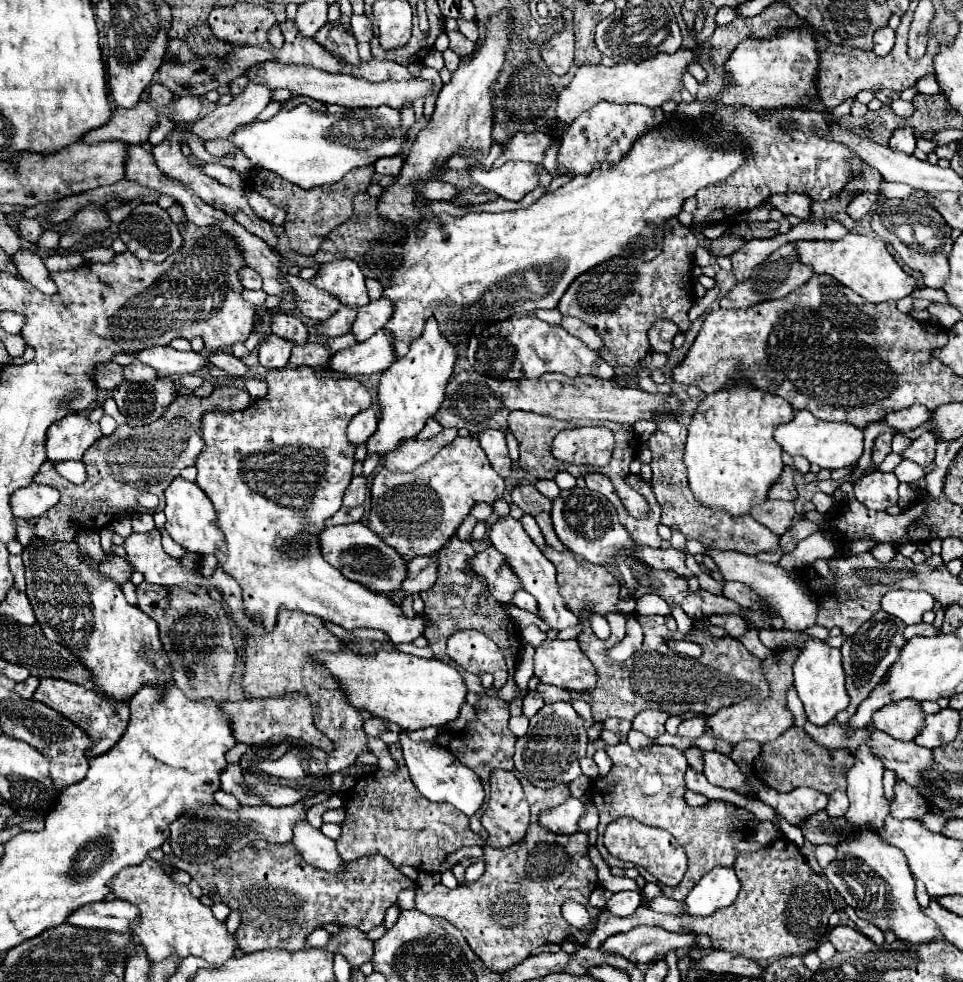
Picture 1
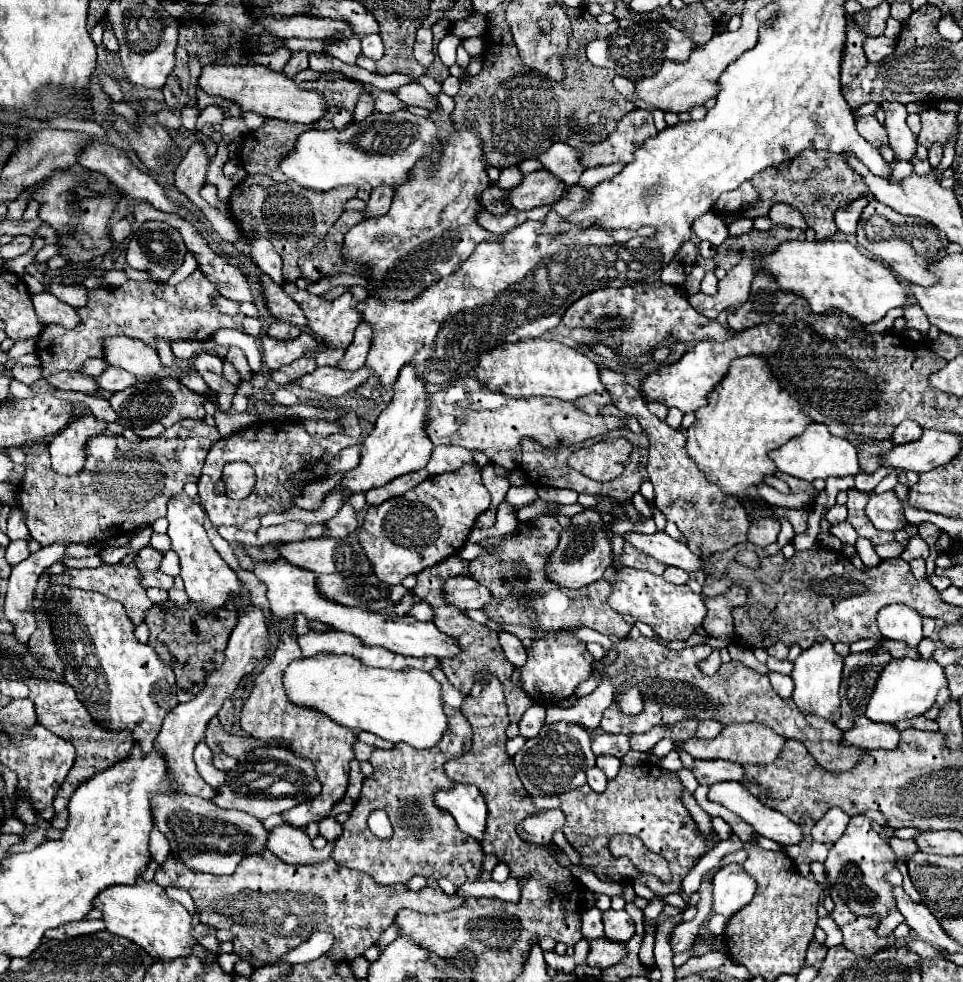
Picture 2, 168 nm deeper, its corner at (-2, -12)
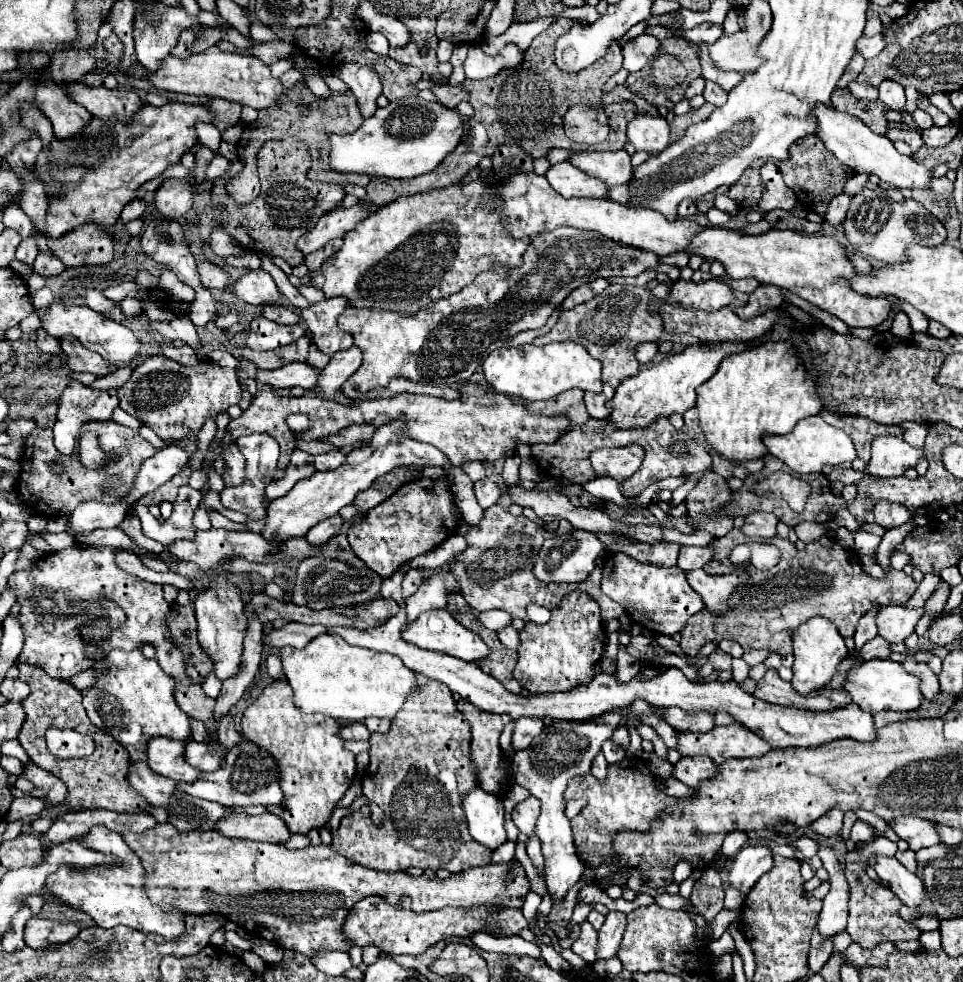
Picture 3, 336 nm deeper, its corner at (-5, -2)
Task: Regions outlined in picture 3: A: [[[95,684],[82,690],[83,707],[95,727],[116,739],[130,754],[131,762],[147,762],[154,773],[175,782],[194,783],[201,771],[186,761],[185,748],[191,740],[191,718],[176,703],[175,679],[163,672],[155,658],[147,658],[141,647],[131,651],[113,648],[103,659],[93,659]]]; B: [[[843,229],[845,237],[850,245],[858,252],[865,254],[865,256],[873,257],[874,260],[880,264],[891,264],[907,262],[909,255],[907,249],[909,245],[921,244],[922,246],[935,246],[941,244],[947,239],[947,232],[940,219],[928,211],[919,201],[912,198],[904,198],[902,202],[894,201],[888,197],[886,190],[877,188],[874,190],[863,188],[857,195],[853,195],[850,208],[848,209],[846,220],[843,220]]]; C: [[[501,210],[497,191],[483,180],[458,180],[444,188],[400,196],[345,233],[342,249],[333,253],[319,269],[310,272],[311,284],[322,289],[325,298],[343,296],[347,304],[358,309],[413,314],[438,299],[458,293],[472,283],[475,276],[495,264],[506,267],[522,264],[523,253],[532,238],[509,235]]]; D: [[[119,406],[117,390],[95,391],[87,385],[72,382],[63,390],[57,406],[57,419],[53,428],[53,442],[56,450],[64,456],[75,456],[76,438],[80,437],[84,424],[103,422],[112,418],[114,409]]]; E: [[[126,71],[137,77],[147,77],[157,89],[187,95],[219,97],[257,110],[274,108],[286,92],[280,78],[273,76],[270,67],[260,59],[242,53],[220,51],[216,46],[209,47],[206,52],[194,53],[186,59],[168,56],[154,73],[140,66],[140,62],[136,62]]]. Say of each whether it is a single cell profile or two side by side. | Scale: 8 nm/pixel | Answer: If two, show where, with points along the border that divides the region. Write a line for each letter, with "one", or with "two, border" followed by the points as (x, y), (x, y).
A: two, border (188, 740), (179, 740), (164, 735), (154, 736), (146, 744), (147, 761)
B: one
C: one
D: one
E: one

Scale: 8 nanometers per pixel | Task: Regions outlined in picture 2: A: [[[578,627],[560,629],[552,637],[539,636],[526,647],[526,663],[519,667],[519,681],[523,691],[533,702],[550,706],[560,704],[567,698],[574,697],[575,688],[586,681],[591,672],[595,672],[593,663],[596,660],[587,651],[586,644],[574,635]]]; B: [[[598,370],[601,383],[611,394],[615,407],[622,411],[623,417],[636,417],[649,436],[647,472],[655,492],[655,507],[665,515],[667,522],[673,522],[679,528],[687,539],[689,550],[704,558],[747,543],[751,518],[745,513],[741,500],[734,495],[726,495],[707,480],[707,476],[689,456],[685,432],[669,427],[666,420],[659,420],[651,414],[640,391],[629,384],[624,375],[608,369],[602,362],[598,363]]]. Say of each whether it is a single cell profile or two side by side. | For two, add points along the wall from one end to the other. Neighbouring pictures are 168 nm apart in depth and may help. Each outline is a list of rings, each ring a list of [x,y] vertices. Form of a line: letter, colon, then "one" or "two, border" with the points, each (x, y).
A: one
B: one

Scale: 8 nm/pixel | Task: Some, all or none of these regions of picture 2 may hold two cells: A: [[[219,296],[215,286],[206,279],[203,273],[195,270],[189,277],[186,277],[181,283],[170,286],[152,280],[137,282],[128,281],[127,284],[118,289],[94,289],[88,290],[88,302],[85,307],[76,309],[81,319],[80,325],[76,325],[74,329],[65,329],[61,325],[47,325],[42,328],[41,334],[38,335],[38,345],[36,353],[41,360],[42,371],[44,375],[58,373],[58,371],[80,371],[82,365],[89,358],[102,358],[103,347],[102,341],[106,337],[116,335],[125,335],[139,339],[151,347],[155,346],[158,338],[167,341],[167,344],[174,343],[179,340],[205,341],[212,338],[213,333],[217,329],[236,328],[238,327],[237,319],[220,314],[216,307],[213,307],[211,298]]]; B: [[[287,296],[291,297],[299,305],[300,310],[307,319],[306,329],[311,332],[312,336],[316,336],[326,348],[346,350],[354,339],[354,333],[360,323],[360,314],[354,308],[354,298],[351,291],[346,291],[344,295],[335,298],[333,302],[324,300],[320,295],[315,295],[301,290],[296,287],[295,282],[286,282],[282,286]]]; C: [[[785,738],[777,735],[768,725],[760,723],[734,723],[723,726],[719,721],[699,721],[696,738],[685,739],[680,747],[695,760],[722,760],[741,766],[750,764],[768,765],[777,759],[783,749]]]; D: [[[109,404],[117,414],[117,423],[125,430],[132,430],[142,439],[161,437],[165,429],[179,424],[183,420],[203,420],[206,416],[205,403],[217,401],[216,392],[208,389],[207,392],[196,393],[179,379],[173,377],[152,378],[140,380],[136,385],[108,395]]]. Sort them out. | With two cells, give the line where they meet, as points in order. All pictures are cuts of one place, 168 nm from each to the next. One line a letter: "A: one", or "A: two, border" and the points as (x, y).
A: one
B: one
C: two, border (724, 726), (720, 733), (710, 739), (696, 738)
D: one

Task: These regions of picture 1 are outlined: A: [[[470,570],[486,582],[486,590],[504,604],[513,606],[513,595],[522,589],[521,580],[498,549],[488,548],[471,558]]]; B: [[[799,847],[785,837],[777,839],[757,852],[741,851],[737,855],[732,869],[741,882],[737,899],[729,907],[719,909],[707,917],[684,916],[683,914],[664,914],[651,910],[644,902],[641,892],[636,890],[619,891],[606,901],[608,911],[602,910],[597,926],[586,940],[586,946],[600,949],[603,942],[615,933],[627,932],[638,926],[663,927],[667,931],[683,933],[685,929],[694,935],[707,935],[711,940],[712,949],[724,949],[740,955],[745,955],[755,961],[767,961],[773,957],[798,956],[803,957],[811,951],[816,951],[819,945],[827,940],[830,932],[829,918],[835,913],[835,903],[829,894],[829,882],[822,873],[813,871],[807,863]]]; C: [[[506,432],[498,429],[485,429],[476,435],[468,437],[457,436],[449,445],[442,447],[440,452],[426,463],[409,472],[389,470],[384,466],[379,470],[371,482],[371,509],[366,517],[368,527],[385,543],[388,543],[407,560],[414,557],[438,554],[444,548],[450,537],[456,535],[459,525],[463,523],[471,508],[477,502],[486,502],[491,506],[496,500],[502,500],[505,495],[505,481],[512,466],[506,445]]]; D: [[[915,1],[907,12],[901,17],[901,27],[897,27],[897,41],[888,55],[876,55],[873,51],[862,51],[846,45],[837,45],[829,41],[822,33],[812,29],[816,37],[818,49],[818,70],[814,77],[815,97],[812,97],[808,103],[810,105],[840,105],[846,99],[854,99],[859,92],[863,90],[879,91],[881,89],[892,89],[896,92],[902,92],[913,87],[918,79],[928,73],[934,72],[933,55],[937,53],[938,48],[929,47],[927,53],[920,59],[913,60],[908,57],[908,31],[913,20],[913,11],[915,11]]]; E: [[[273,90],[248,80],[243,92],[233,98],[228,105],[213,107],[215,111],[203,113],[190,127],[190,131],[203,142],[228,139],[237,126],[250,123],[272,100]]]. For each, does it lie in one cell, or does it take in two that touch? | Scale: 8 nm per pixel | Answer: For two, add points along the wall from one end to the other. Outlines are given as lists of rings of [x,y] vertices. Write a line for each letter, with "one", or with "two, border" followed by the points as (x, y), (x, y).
A: one
B: two, border (644, 902), (625, 916), (617, 916), (607, 911)
C: two, border (475, 435), (490, 465), (503, 480)
D: one
E: one

